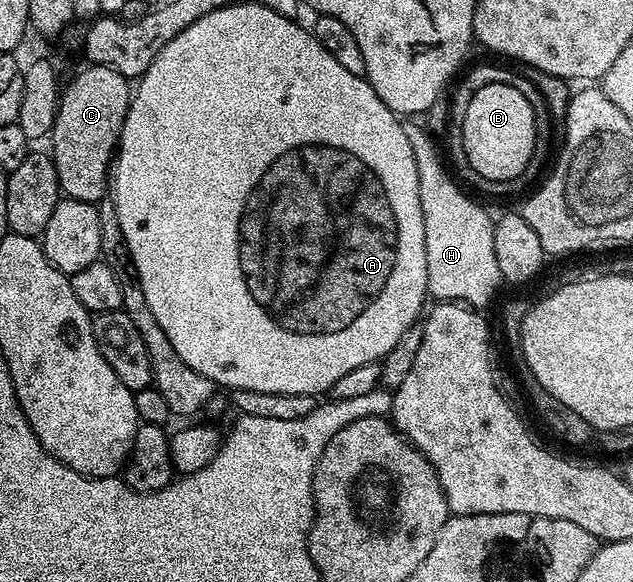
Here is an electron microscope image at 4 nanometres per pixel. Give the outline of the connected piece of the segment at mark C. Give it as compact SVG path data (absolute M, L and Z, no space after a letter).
M92 63L84 66L78 77L73 77L62 88L61 103L57 106L55 123L51 134L53 151L51 158L58 175L60 192L65 197L74 197L76 201L100 202L106 196L107 186L111 181L111 166L115 161L117 146L121 139L121 128L129 110L131 96L130 78L124 77L111 67L103 67Z

